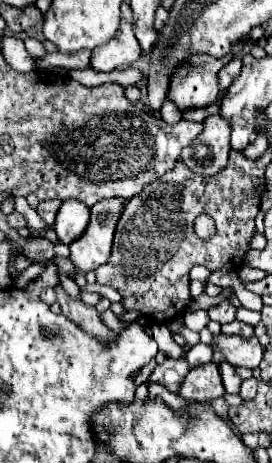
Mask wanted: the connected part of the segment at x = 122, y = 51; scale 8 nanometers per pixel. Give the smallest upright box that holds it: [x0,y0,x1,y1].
[92,17,140,71]

